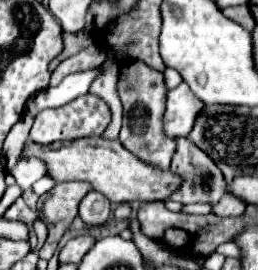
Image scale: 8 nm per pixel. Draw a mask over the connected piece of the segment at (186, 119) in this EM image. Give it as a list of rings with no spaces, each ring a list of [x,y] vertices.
[[[185,82],[169,90],[165,110],[165,134],[171,138],[187,136],[195,126],[195,118],[203,112],[203,108],[205,104],[199,98],[195,98],[195,94]]]

